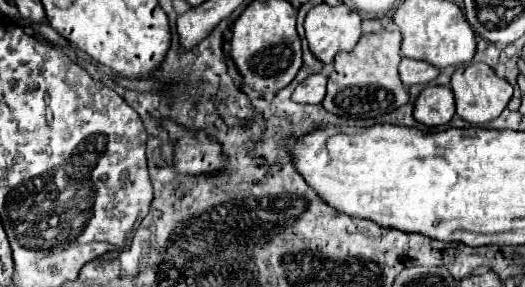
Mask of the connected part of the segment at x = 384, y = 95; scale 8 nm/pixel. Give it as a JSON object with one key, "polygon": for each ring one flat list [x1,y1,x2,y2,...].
{"polygon":[[383,29,377,33,361,35,361,39,353,47,353,51,341,51,335,55,333,73,329,75,323,107,329,113,339,115,343,119,375,119,379,115,385,115,385,113,399,109,401,105,405,105,409,101,409,93,407,93,405,85,401,83,399,71,397,71,399,61,401,61,401,33,399,31,385,31]]}

